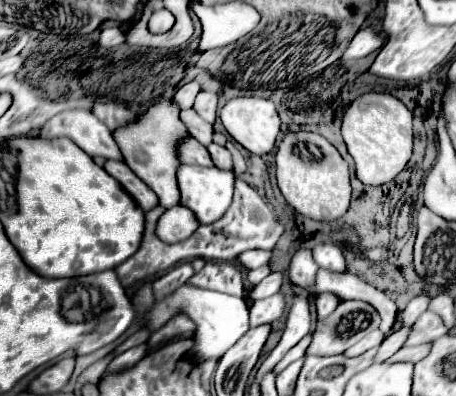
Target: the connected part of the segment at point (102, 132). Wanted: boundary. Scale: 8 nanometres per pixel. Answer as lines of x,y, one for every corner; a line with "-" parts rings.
82,109
62,111
42,125
38,137
42,139
68,137
90,157
122,161
120,147
116,145
110,129
92,111

